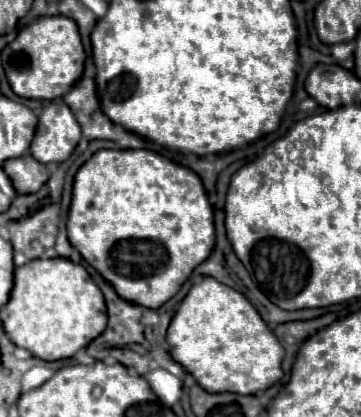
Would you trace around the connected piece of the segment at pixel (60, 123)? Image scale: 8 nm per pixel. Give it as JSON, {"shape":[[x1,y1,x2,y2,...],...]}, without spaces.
{"shape":[[51,102,39,116,37,134,31,142,31,156,43,164,63,162,79,144,81,128,65,102]]}

